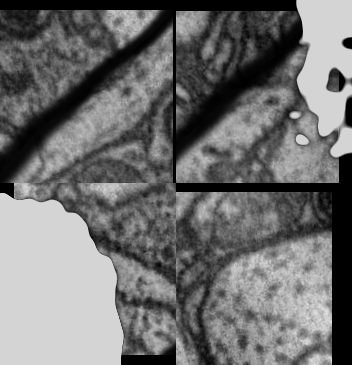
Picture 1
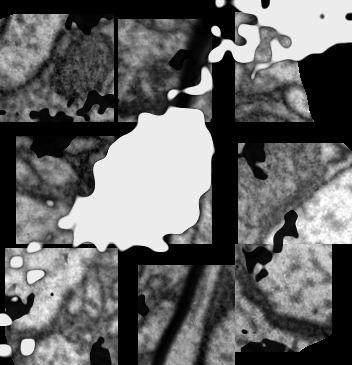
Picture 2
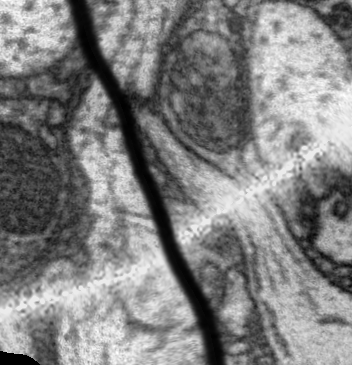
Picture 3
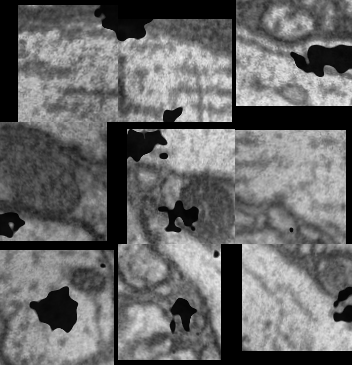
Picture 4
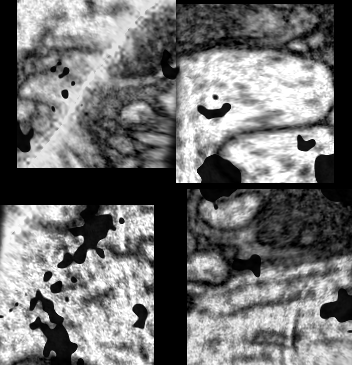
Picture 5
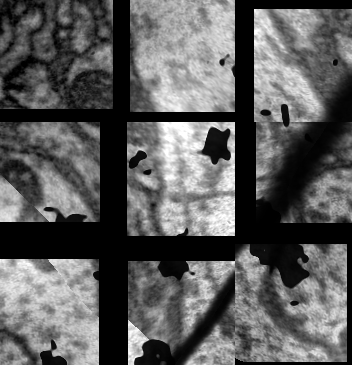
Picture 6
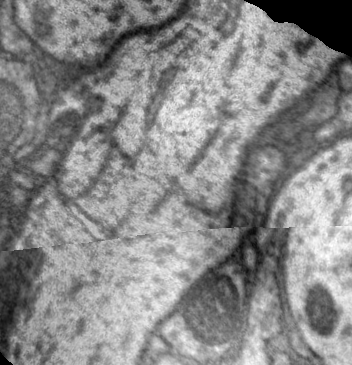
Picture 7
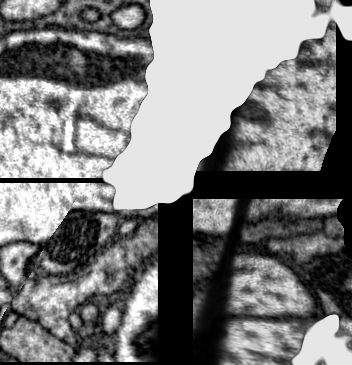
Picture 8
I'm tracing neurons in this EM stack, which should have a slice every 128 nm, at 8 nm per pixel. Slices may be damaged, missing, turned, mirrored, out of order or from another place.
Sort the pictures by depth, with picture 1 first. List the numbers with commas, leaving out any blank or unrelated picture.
1, 2, 3, 4, 5, 6, 7, 8

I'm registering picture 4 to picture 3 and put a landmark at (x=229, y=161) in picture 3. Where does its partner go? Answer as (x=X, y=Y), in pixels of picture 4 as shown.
(x=87, y=207)

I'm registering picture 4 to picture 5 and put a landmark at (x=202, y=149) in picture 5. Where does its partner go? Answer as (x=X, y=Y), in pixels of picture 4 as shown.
(x=25, y=315)

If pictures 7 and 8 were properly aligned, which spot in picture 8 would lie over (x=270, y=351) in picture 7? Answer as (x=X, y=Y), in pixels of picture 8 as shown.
(x=92, y=302)

